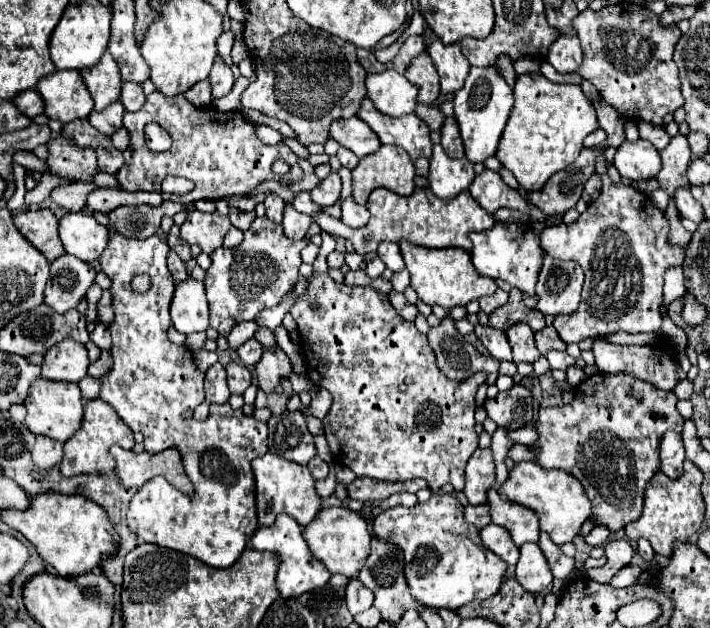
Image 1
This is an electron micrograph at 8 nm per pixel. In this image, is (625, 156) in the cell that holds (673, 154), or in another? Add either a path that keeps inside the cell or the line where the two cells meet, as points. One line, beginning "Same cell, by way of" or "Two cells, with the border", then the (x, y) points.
Two cells, with the border (656, 178), (658, 176), (658, 173), (660, 172), (660, 169), (662, 168), (660, 152)

